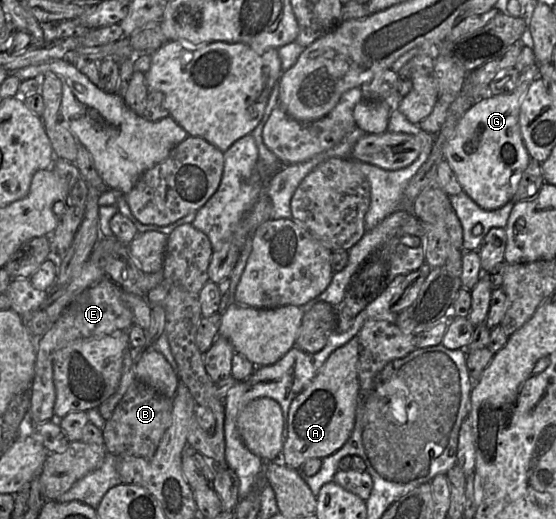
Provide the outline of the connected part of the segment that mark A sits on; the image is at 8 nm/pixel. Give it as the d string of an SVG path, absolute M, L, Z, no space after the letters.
M357 335L328 357L311 383L292 401L288 433L280 462L300 470L311 458L325 458L339 450L351 436L359 405L359 340Z

